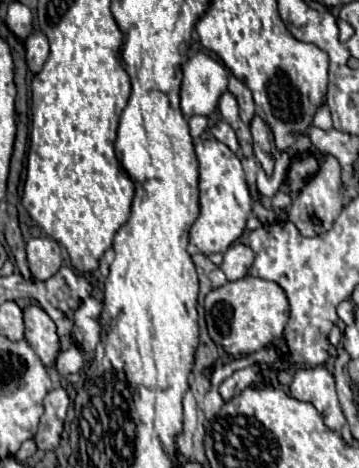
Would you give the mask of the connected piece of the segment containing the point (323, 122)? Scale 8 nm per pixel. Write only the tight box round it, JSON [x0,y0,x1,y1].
[313,107,333,131]

